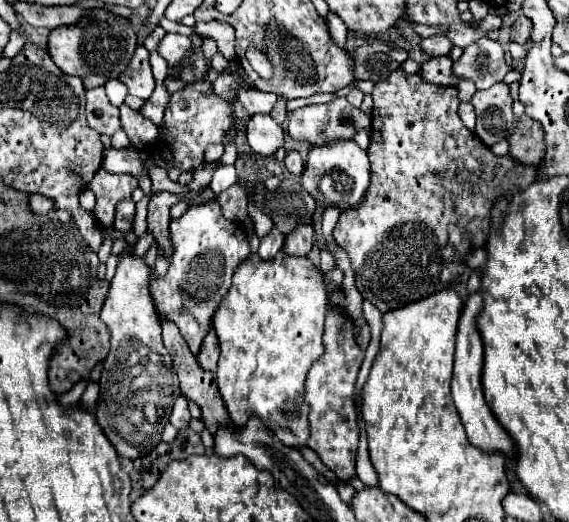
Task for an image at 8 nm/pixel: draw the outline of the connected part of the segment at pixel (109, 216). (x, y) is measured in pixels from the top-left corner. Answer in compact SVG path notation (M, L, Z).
M103 167L97 171L93 181L89 183L89 189L97 197L93 215L105 229L113 225L115 205L121 199L129 199L135 187L137 187L137 179L133 175L113 175Z

